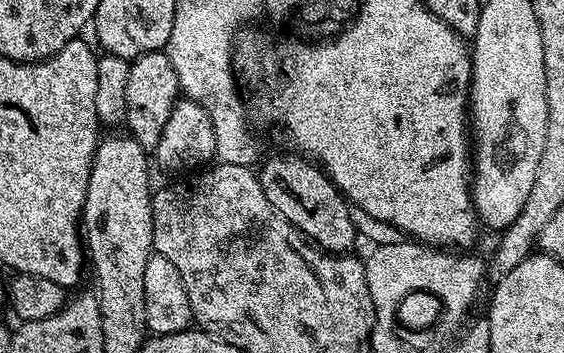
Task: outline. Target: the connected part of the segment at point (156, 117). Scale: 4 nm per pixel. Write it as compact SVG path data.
M153 50L147 54L142 54L139 58L133 59L128 72L128 96L126 97L126 121L124 123L129 137L134 138L136 144L143 146L146 151L154 152L157 144L160 142L161 133L164 132L164 126L172 115L173 106L177 104L179 99L180 91L178 89L176 68L172 68L172 60L168 60L165 52Z

